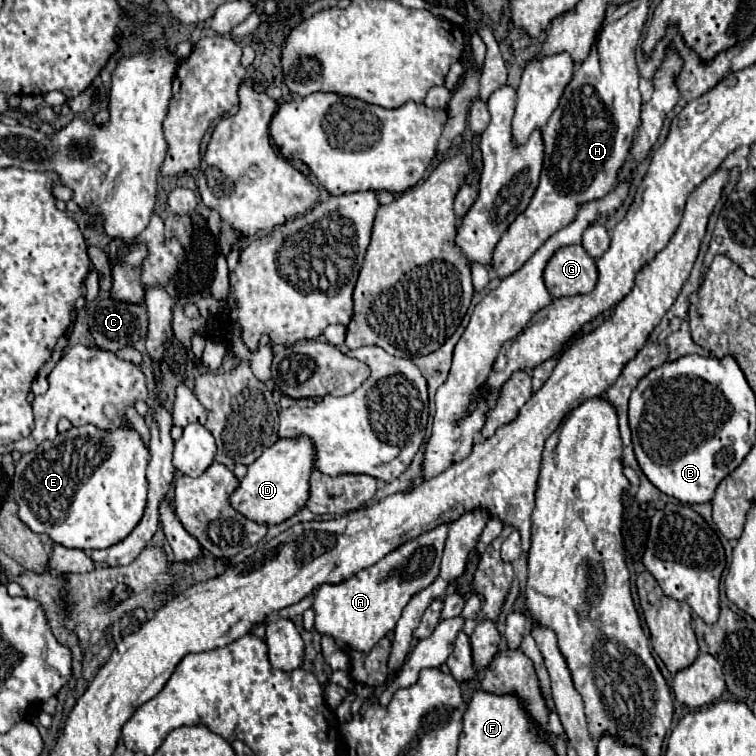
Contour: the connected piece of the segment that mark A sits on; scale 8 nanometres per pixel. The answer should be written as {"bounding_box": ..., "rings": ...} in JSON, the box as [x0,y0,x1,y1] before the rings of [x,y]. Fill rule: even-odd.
{"bounding_box":[313,523,449,651],"rings":[[[449,523],[437,525],[435,529],[421,533],[419,537],[393,549],[375,565],[357,571],[349,579],[343,579],[337,585],[321,585],[315,591],[313,601],[315,629],[323,635],[333,635],[339,647],[349,645],[357,651],[371,651],[381,637],[389,635],[395,629],[395,623],[409,599],[437,577],[447,531]]]}

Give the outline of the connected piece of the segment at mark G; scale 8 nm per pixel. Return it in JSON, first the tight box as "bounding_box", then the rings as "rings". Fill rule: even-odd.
{"bounding_box":[545,245,597,297],"rings":[[[581,245],[563,247],[545,267],[545,285],[553,297],[589,293],[597,285],[597,265]]]}

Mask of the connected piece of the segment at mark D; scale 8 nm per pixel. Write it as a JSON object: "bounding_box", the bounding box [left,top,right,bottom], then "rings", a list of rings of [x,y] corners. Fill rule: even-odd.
{"bounding_box":[229,435,315,525],"rings":[[[299,435],[291,439],[277,439],[269,449],[261,453],[247,469],[247,475],[241,479],[235,493],[229,497],[233,509],[243,513],[245,517],[275,525],[283,523],[291,515],[295,515],[301,507],[305,507],[309,499],[309,475],[315,463],[315,445],[309,437]]]}

